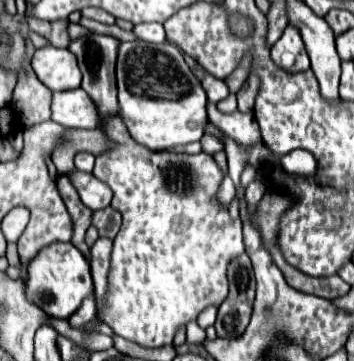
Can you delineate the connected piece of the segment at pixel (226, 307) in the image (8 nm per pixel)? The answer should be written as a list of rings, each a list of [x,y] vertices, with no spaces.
[[[240,255],[240,259],[232,261],[232,267],[228,267],[228,283],[230,293],[218,309],[216,333],[218,337],[234,339],[236,335],[242,335],[250,323],[256,295],[256,279],[248,255]]]

